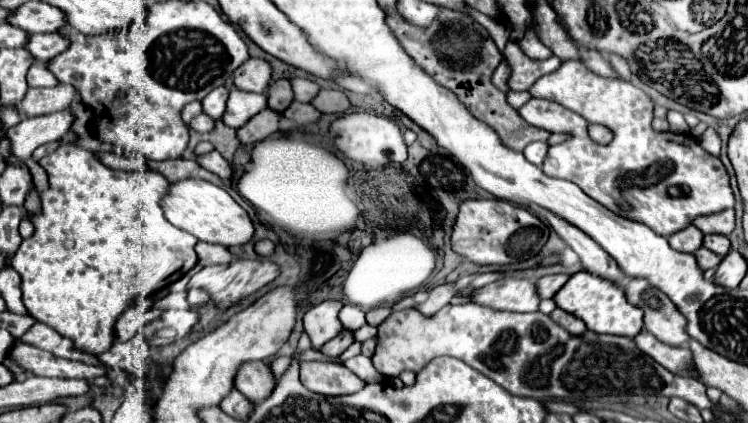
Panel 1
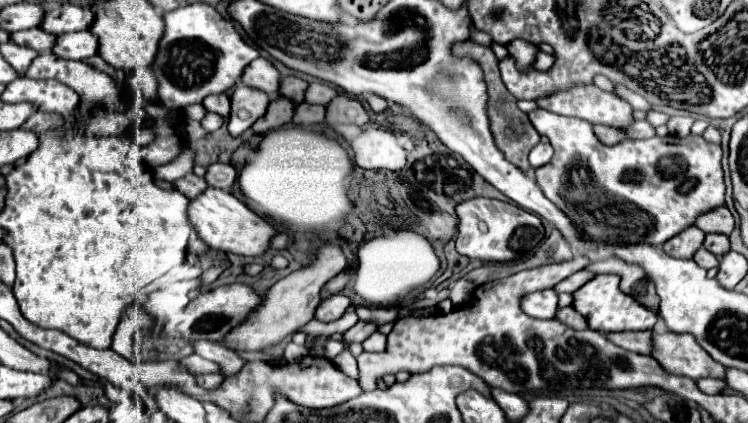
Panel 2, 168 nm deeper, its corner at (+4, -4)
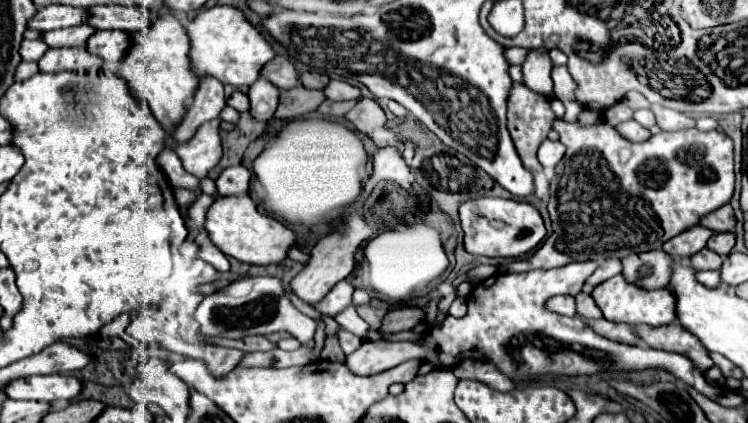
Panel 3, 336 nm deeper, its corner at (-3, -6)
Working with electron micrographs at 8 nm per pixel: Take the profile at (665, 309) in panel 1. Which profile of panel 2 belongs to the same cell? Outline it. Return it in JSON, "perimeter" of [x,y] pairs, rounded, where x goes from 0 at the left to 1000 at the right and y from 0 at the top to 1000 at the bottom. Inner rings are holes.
{"perimeter":[[[818,605],[818,610],[797,615],[797,619],[786,624],[783,638],[794,643],[794,648],[802,648],[802,643],[821,643],[821,648],[826,648],[832,657],[829,681],[832,681],[834,695],[845,700],[861,728],[866,728],[872,738],[880,738],[880,700],[877,700],[874,671],[872,671],[869,657],[864,657],[858,634]]]}

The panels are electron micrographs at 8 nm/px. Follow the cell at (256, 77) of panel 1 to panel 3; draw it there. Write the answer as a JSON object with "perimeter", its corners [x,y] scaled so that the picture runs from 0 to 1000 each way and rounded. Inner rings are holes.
{"perimeter":[[[368,132],[362,147],[357,147],[357,156],[349,165],[349,180],[376,213],[386,213],[400,199],[400,175],[384,132]]]}

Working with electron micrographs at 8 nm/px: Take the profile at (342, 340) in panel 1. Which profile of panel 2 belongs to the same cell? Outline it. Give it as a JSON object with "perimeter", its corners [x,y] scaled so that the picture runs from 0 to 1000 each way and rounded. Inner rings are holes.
{"perimeter":[[[476,761],[468,780],[463,780],[460,790],[457,790],[457,809],[460,813],[473,813],[473,809],[487,809],[497,785],[503,780],[503,766],[495,766],[495,761]]]}

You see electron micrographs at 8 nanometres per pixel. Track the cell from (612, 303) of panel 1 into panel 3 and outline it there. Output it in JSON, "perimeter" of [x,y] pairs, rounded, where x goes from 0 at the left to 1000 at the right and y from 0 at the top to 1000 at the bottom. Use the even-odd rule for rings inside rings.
{"perimeter":[[[830,648],[809,662],[806,671],[795,676],[793,704],[798,723],[803,728],[806,747],[817,761],[841,764],[844,771],[865,766],[868,771],[889,771],[902,757],[902,695],[897,695],[897,681],[889,676],[886,686],[860,686],[854,676],[844,676]]]}

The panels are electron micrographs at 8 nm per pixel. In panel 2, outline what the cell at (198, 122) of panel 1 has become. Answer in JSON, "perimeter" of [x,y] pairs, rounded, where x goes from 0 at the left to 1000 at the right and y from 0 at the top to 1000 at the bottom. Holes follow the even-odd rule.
{"perimeter":[[[278,265],[273,279],[270,279],[270,298],[278,307],[278,312],[289,312],[294,298],[297,298],[297,274],[289,274],[289,270],[283,270],[283,265]]]}

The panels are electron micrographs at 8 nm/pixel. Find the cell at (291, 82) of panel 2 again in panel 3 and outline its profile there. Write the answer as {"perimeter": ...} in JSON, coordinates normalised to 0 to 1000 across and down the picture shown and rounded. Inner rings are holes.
{"perimeter":[[[408,170],[402,175],[402,199],[408,208],[421,208],[421,213],[432,213],[437,203],[443,184],[437,175],[426,175],[426,170]]]}

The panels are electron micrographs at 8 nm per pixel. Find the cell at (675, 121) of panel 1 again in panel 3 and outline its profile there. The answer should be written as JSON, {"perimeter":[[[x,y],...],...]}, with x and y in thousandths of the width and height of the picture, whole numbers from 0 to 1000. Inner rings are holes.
{"perimeter":[[[849,260],[846,284],[852,284],[852,288],[854,288],[857,298],[862,298],[862,303],[870,303],[870,298],[876,293],[876,274],[873,274],[870,260]]]}

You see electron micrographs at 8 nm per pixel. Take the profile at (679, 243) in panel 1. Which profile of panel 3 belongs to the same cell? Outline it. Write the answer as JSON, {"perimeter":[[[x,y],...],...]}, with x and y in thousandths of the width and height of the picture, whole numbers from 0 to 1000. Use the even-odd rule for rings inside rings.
{"perimeter":[[[937,530],[910,548],[908,558],[897,563],[894,572],[886,577],[886,591],[894,600],[894,605],[926,605],[932,600],[937,586],[943,586],[945,567],[953,558],[953,548],[948,539],[940,539]]]}

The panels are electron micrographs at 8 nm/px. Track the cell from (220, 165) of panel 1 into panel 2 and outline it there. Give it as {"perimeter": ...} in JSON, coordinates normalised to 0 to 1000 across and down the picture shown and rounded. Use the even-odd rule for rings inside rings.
{"perimeter":[[[281,388],[275,397],[275,430],[278,440],[286,440],[286,444],[294,444],[294,449],[307,449],[313,426],[316,426],[316,402],[310,397],[310,388]]]}

